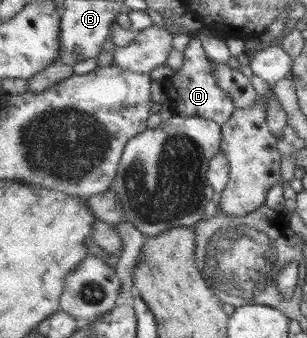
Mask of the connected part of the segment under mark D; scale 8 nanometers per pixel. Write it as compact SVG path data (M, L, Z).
M192 37L184 53L184 64L165 83L166 87L171 86L176 90L176 113L181 116L212 119L222 125L232 121L238 107L233 96L219 84L219 78L215 74L215 61L207 53L203 40L200 37Z

